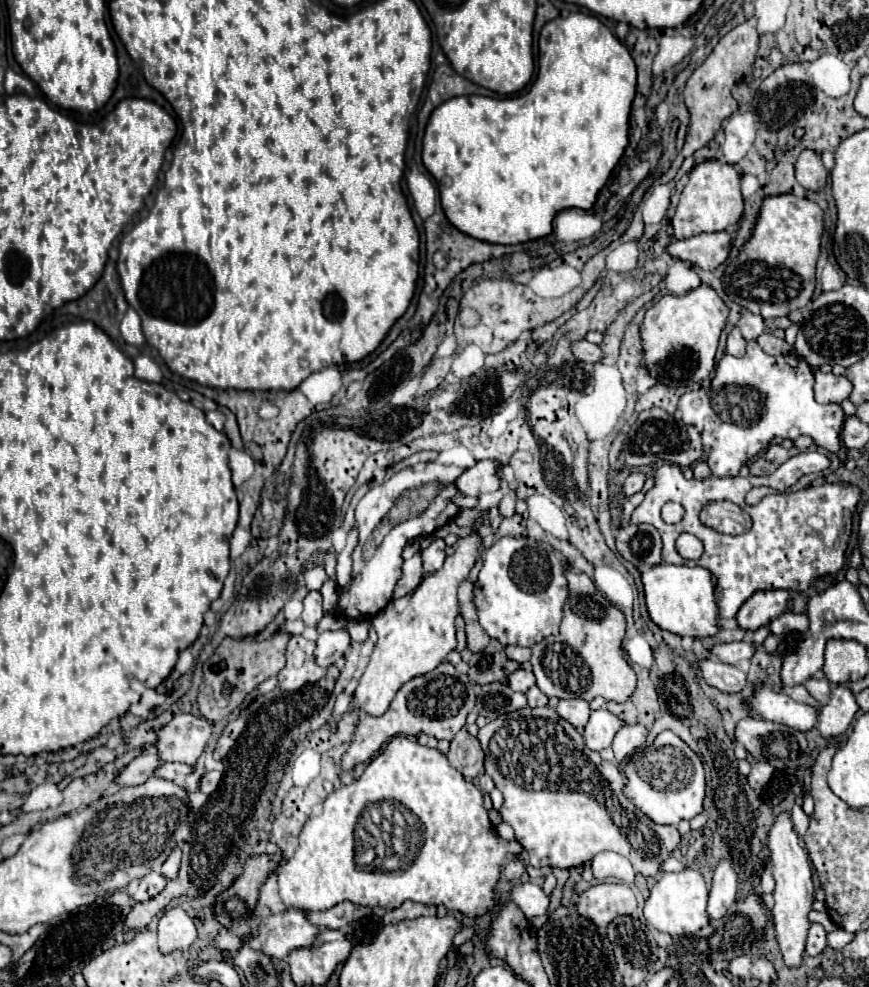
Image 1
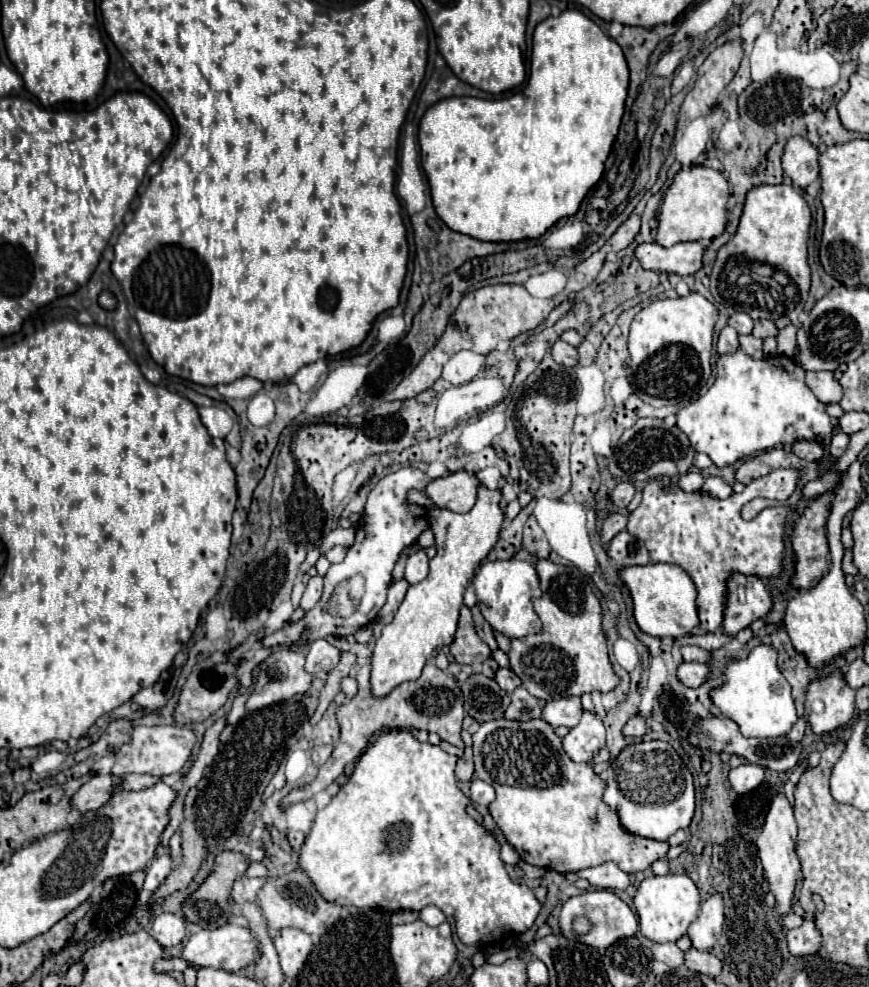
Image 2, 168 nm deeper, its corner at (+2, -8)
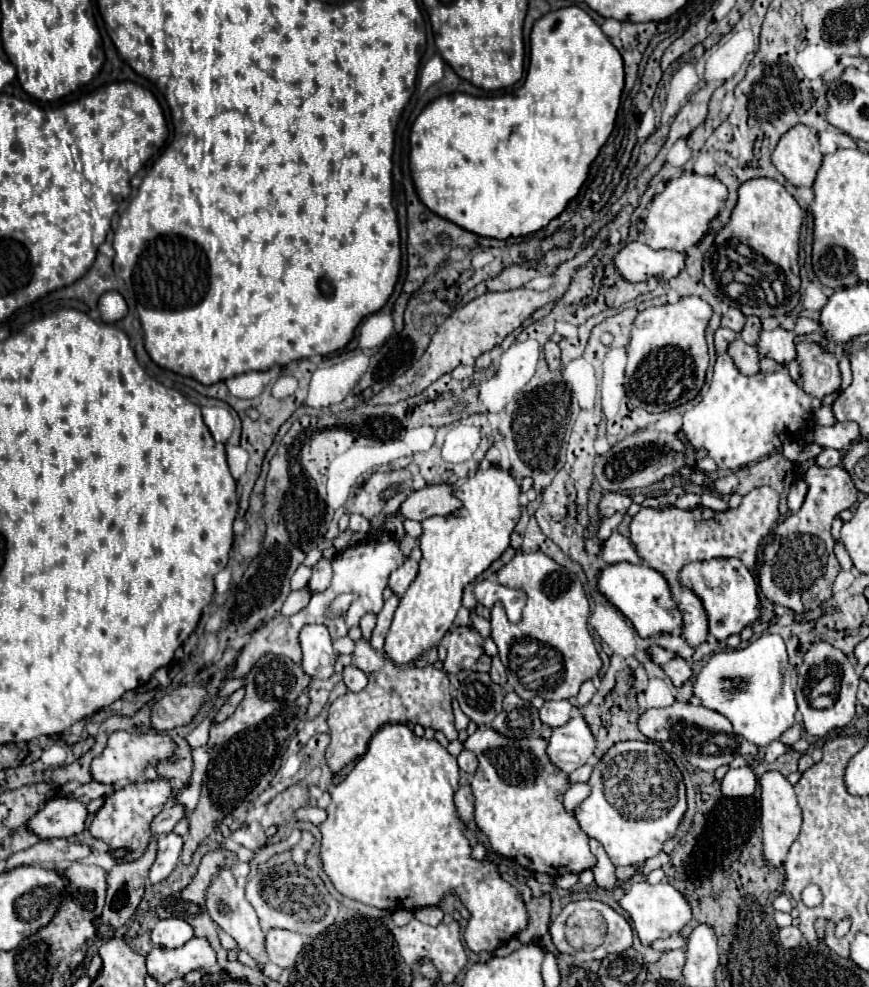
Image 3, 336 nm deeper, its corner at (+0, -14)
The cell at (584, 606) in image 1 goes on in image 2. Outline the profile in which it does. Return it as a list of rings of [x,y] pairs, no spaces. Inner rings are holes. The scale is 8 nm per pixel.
[[[540,559],[536,571],[544,595],[532,599],[532,603],[542,619],[542,633],[512,639],[512,649],[508,653],[512,671],[522,679],[522,687],[544,701],[582,697],[592,691],[614,691],[620,685],[620,677],[614,673],[608,659],[602,607],[588,583],[590,577],[576,567],[556,565],[550,559]]]

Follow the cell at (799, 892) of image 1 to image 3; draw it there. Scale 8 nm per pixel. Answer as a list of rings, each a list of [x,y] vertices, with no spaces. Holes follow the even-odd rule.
[[[766,771],[760,779],[760,809],[762,809],[762,829],[764,829],[764,859],[768,861],[770,867],[780,867],[782,861],[786,859],[786,853],[794,839],[800,833],[802,825],[802,811],[798,807],[794,787],[792,783],[778,771]]]

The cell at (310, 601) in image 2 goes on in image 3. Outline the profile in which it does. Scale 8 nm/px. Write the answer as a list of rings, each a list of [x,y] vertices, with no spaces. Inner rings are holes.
[[[322,557],[314,567],[312,567],[312,577],[308,583],[308,589],[312,593],[320,593],[324,591],[332,581],[332,559]]]

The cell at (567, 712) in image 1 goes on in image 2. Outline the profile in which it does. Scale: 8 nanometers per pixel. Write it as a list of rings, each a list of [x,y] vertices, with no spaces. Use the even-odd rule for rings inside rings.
[[[562,697],[556,701],[548,701],[546,707],[542,709],[542,719],[550,723],[552,727],[576,727],[582,717],[582,707],[580,707],[580,697]]]

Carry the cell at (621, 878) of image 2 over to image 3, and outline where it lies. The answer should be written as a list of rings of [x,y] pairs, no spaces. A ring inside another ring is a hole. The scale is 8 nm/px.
[[[590,839],[590,849],[596,857],[596,865],[592,867],[592,871],[594,871],[594,879],[596,879],[598,887],[614,889],[616,887],[616,873],[614,873],[614,865],[610,863],[608,855],[604,853],[604,847],[596,839]]]

